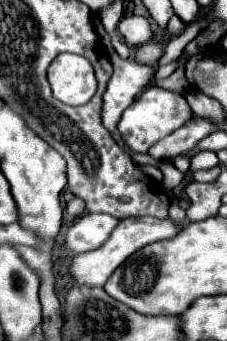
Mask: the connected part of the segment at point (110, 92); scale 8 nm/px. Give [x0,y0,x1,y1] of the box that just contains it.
[100,55,157,166]

